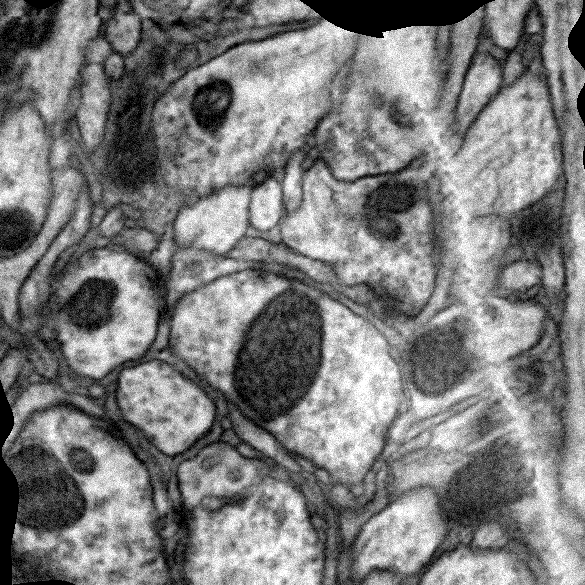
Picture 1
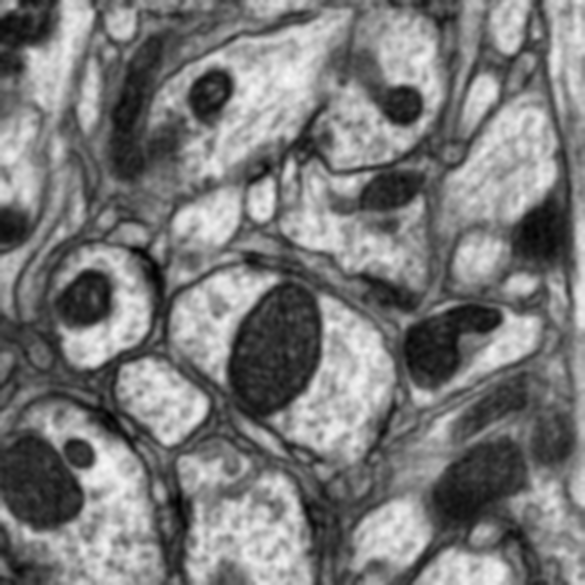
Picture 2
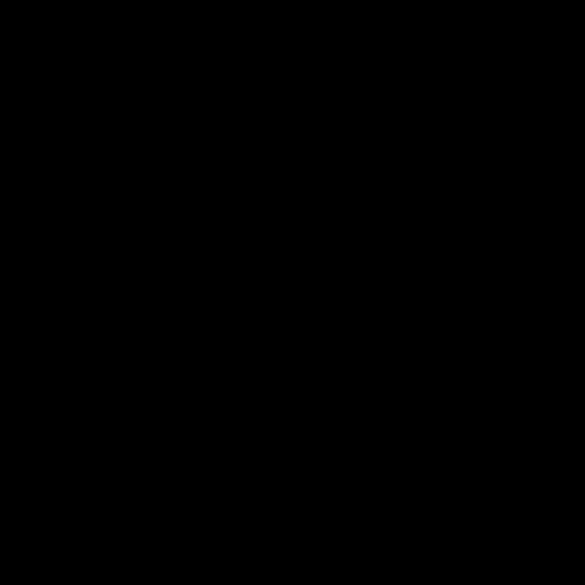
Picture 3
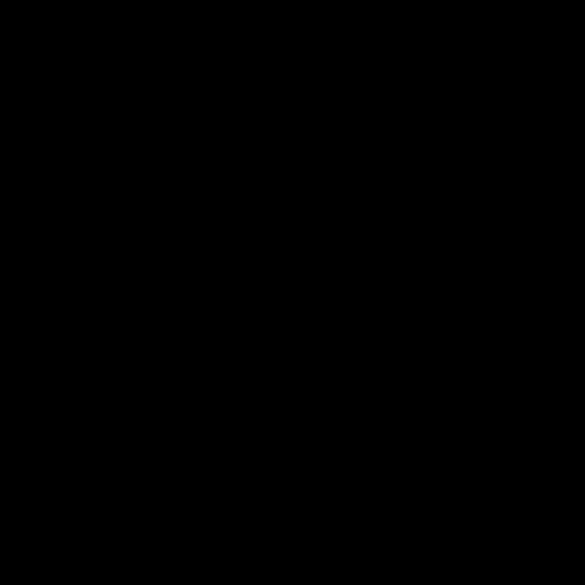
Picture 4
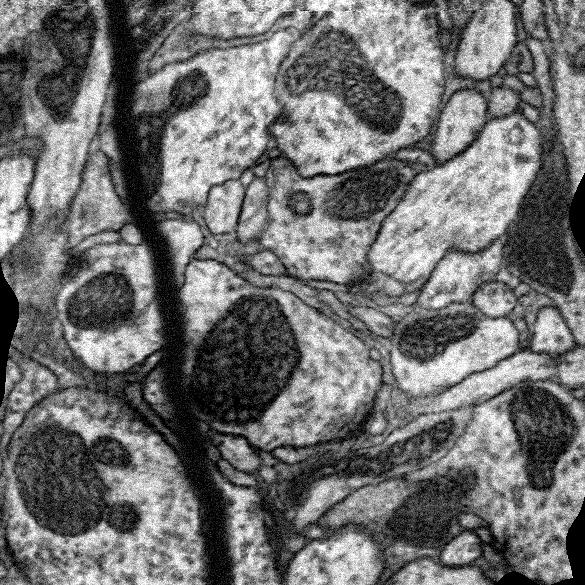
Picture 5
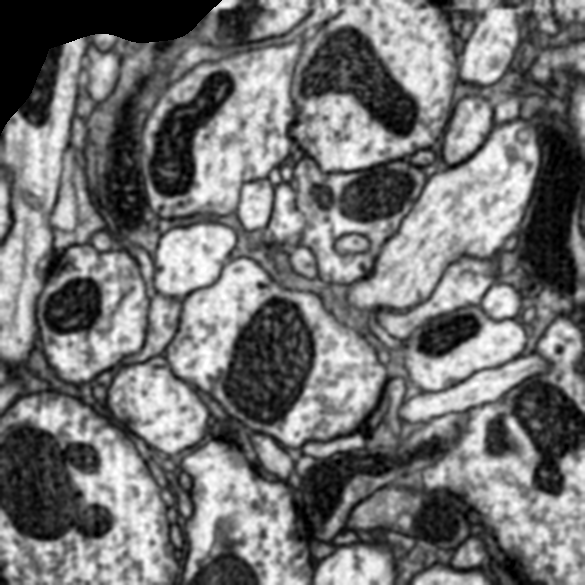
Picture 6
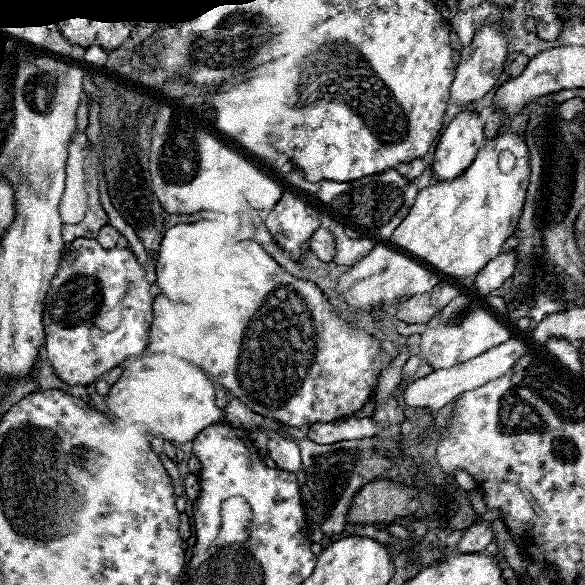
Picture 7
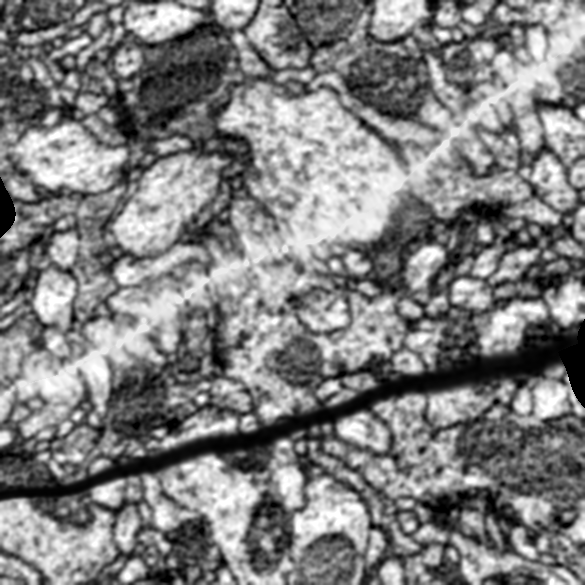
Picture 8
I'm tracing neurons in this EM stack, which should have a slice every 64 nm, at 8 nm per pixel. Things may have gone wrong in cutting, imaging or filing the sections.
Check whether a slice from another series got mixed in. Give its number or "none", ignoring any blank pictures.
8

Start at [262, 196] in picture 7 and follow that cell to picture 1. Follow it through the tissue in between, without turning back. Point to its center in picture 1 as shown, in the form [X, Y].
[267, 202]

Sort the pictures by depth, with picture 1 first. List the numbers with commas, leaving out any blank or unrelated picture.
1, 2, 5, 6, 7

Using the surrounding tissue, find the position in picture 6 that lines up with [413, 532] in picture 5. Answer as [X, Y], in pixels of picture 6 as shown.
[433, 530]

